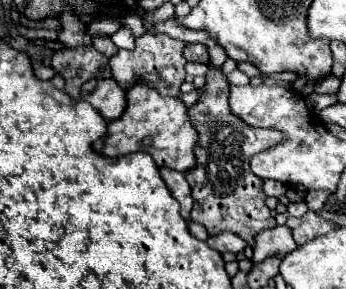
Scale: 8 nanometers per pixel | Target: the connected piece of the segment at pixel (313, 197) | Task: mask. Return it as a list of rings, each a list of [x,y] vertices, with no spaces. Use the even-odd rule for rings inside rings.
[[[308,192],[308,196],[306,196],[306,206],[308,206],[308,210],[310,210],[310,212],[322,210],[324,204],[326,204],[328,194],[330,194],[330,192]]]

